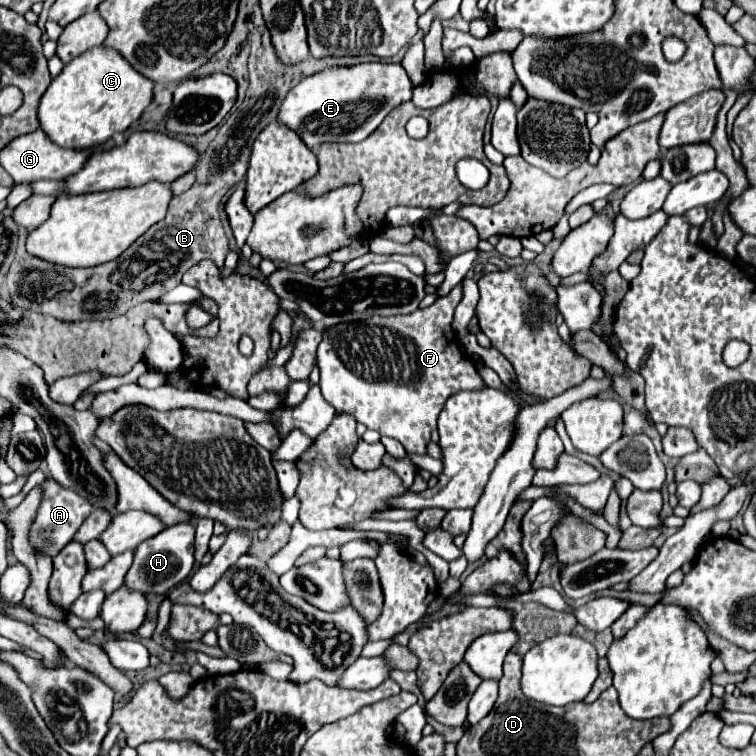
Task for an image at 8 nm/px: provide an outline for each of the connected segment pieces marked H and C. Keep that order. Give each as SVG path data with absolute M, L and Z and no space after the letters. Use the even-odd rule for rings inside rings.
M179 522L165 528L155 538L149 538L135 550L135 560L131 570L127 572L125 586L143 594L167 594L171 588L179 586L183 580L189 578L193 568L193 542L195 526L191 522Z
M95 46L65 64L39 104L39 122L45 134L63 148L95 148L115 132L125 132L153 100L153 82L139 74L117 50Z

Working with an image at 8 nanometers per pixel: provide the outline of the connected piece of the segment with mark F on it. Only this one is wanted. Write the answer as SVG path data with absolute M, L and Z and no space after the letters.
M459 282L451 292L449 296L445 298L437 298L433 306L425 308L425 310L415 310L407 316L371 316L369 320L359 320L359 322L343 322L343 324L337 324L337 326L329 326L323 330L323 340L321 344L317 346L317 366L319 366L319 374L321 374L321 380L319 380L319 388L321 388L321 394L323 398L341 414L351 414L357 422L365 424L367 428L371 430L377 430L381 436L391 436L395 440L399 440L403 444L403 448L407 452L415 452L415 454L425 454L425 448L431 440L431 432L437 428L437 418L439 418L439 412L443 408L443 404L447 402L449 396L461 392L461 390L477 390L483 386L483 380L479 378L479 372L472 360L469 357L465 357L461 348L459 348L459 342L455 340L455 334L453 334L453 328L451 328L451 322L453 322L453 312L455 312L455 306L459 304L459 300L463 298L463 284Z

